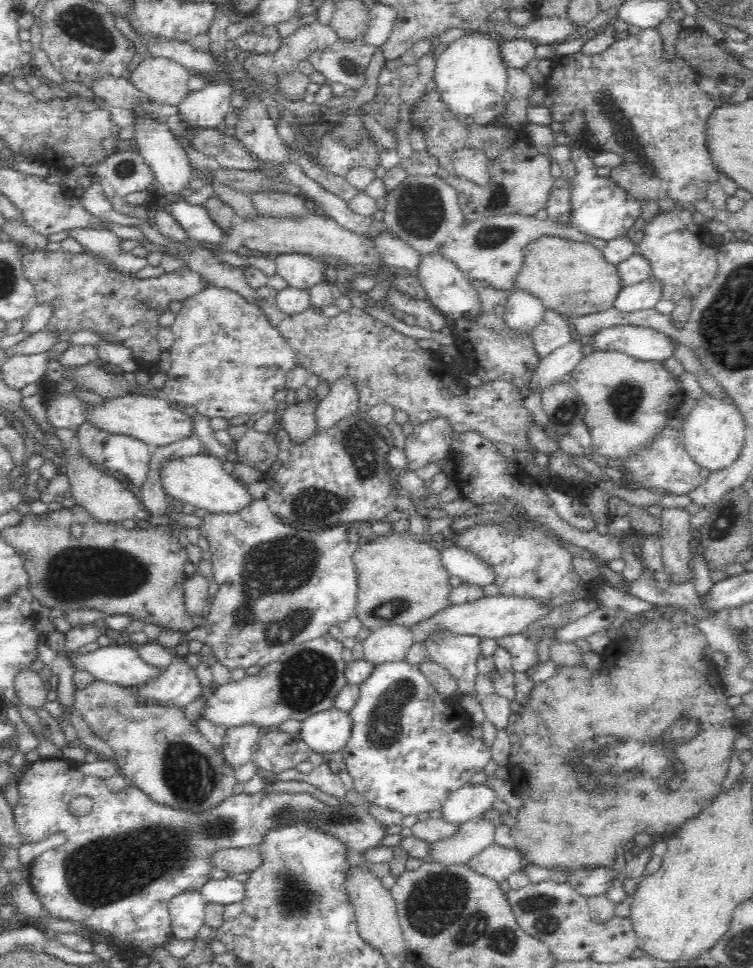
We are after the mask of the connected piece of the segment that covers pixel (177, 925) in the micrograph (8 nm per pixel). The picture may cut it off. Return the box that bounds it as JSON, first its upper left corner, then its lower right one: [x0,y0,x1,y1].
[169,892,206,940]

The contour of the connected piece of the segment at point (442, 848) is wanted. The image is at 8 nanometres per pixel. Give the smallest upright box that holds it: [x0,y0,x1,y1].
[434,815,498,864]

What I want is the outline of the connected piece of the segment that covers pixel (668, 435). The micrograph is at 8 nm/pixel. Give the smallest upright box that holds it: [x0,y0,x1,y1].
[620,424,711,495]

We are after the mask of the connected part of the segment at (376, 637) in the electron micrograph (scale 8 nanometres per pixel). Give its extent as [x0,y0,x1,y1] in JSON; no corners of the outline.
[362,625,415,664]

